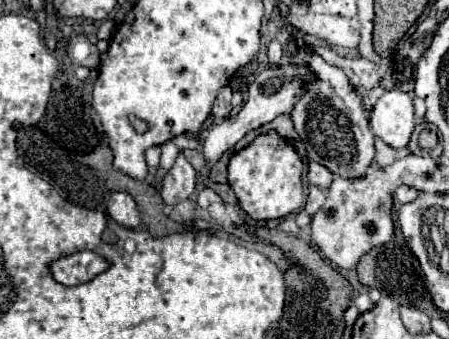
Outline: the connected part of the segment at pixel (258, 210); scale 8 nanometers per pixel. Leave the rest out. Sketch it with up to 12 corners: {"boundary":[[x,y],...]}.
{"boundary":[[276,132],[228,164],[254,220],[300,210],[302,160]]}

